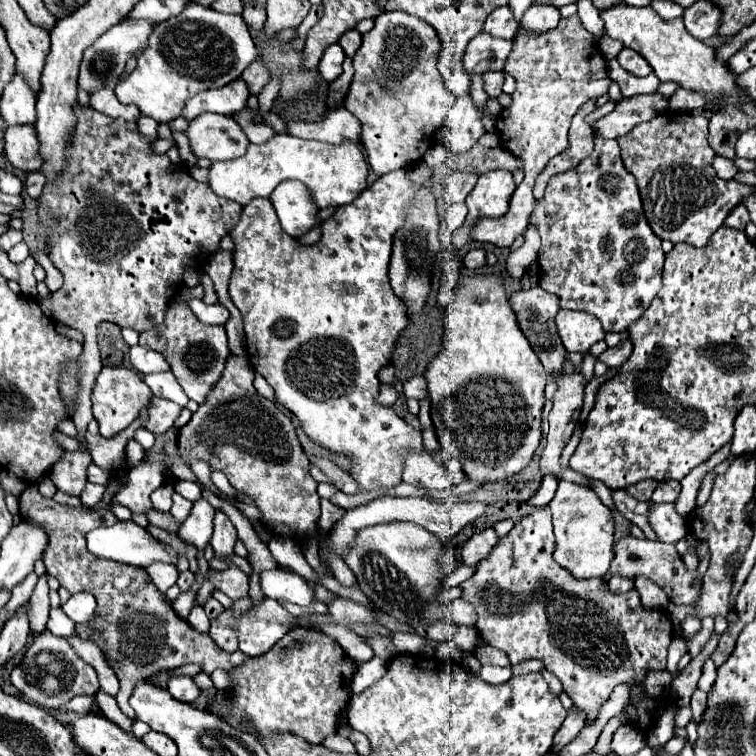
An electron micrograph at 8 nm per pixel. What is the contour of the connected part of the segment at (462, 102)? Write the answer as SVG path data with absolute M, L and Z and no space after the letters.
M470 95L456 97L446 115L446 123L450 127L448 149L454 153L468 151L486 133L482 125L482 111L474 105Z

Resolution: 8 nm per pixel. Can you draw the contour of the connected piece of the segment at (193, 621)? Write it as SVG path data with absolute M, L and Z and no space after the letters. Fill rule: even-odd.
M192 607L192 613L188 615L186 621L188 621L192 627L196 627L198 633L208 633L208 629L210 629L210 619L206 617L206 613L204 613L202 607Z

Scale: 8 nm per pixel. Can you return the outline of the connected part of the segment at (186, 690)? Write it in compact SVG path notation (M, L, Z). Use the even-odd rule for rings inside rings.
M188 675L172 677L168 681L168 691L176 701L184 701L184 703L192 703L200 695L200 687Z

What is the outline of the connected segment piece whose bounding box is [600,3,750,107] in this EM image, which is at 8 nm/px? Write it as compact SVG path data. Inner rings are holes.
M618 3L618 5L602 11L600 17L604 19L606 33L612 39L622 41L624 47L638 51L650 63L650 67L654 69L654 75L660 81L676 81L684 89L692 89L692 91L722 93L724 101L718 103L718 107L728 105L728 103L748 103L750 101L746 91L738 89L736 75L728 71L728 65L714 57L712 47L694 39L686 31L682 19L664 21L652 7L630 7L626 3Z

